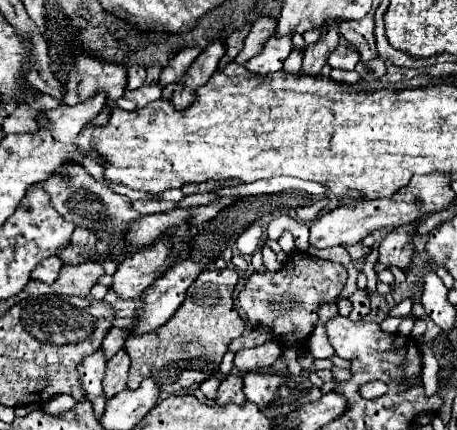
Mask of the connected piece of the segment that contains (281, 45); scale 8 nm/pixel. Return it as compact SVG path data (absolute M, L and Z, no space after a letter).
M269 37L263 51L255 57L249 59L245 63L245 67L257 75L267 75L273 71L281 71L283 69L283 61L287 59L287 55L291 53L293 45L291 45L291 37Z

